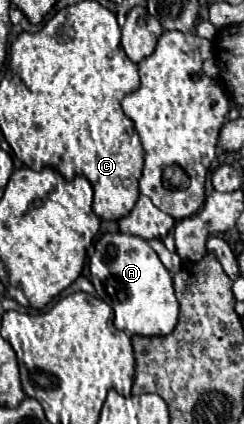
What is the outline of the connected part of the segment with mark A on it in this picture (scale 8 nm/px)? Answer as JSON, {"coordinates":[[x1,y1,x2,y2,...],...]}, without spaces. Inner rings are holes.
{"coordinates":[[122,232,104,234,94,244,88,268,98,298,116,312,114,324,118,330,142,336,164,336,174,330,178,322,178,300,174,296,172,276,144,238]]}

